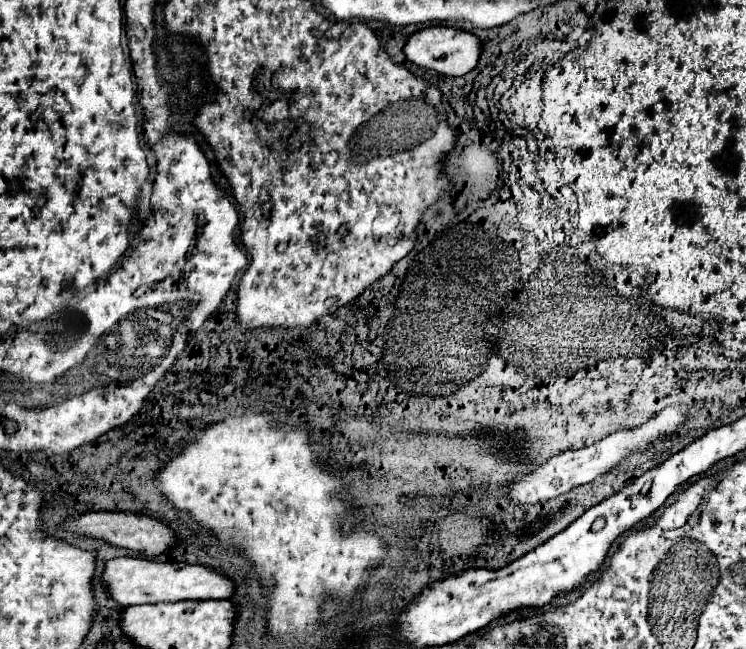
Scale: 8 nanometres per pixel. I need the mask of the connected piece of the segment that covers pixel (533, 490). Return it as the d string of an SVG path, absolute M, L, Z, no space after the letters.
M668 406L666 410L662 410L656 418L648 420L646 424L634 428L634 430L620 430L620 432L614 432L610 434L608 438L592 444L592 446L586 446L586 448L580 448L580 450L566 450L566 452L560 452L552 458L548 458L542 466L538 466L536 470L532 470L530 474L514 480L508 484L508 490L506 490L506 498L514 504L536 504L536 502L542 502L542 500L550 500L550 498L556 498L560 494L566 494L570 492L574 486L580 486L580 484L586 484L586 482L592 482L596 476L608 472L610 468L614 468L620 460L624 460L630 452L636 452L636 450L642 450L646 448L652 440L658 440L658 438L666 438L668 432L674 432L684 420L686 420L686 406Z

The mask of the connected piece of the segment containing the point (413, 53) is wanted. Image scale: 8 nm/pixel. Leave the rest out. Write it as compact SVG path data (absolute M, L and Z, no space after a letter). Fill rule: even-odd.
M446 26L424 28L412 34L404 46L404 52L410 62L428 70L436 70L440 74L448 74L448 76L464 76L472 68L476 68L482 50L484 48L482 48L480 38L476 38L472 32L460 30L460 28L446 28Z

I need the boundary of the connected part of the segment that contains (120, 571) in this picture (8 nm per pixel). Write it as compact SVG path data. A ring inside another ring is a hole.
M114 558L106 564L104 582L114 600L124 606L178 602L178 600L226 600L234 594L234 582L220 570L188 562L150 562L144 558Z

